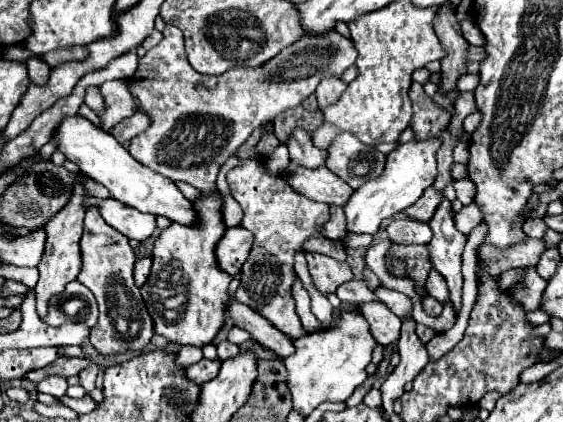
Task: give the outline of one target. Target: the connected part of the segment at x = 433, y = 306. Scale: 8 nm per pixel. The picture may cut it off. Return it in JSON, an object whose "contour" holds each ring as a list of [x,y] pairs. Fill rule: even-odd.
{"contour":[[[427,295],[427,297],[423,297],[423,309],[425,309],[427,315],[437,317],[437,315],[441,315],[443,305],[439,305],[439,301],[435,301],[431,295]]]}

